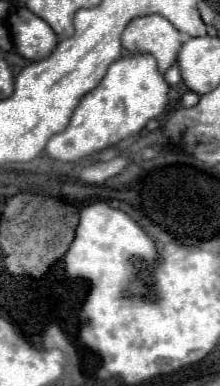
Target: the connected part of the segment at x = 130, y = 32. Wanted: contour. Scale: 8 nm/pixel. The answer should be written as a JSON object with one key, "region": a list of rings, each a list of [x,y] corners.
{"region":[[[142,16],[128,24],[122,34],[122,46],[128,54],[150,54],[164,74],[178,56],[182,44],[180,32],[162,16]]]}

